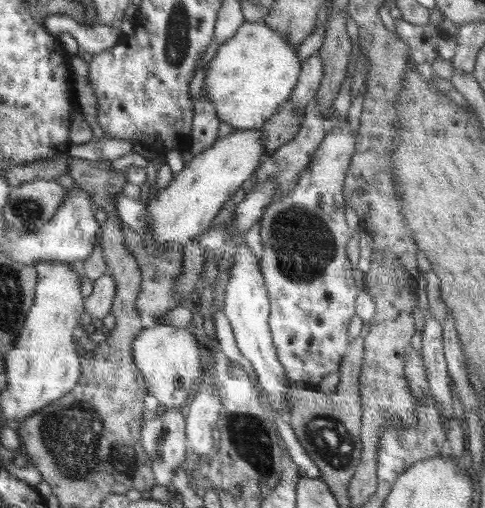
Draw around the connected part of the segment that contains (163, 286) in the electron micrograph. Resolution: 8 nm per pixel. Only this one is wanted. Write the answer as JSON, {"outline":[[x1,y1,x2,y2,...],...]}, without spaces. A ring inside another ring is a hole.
{"outline":[[123,228,126,247,137,259,139,271,141,271,141,292,136,298,136,307,139,313,150,314,157,322,160,322,161,316,164,316,168,310,181,304,180,298,176,296,175,284,183,272,182,260,184,244,169,242,167,249,160,255,153,255,142,244,141,236,131,229]]}

